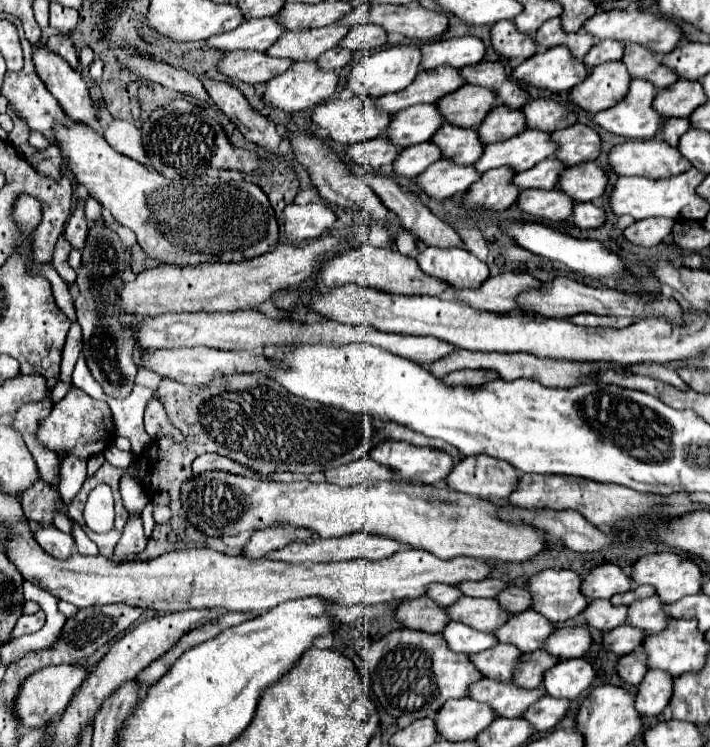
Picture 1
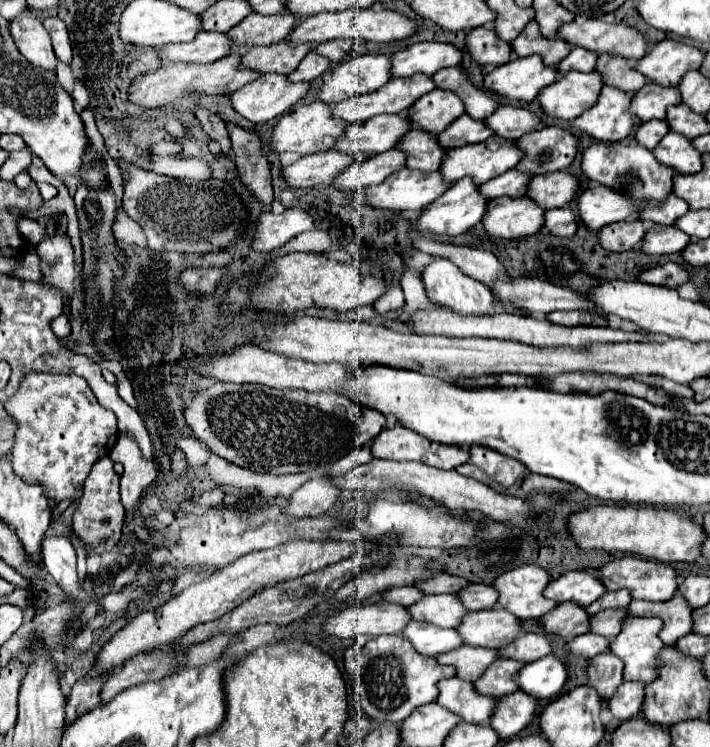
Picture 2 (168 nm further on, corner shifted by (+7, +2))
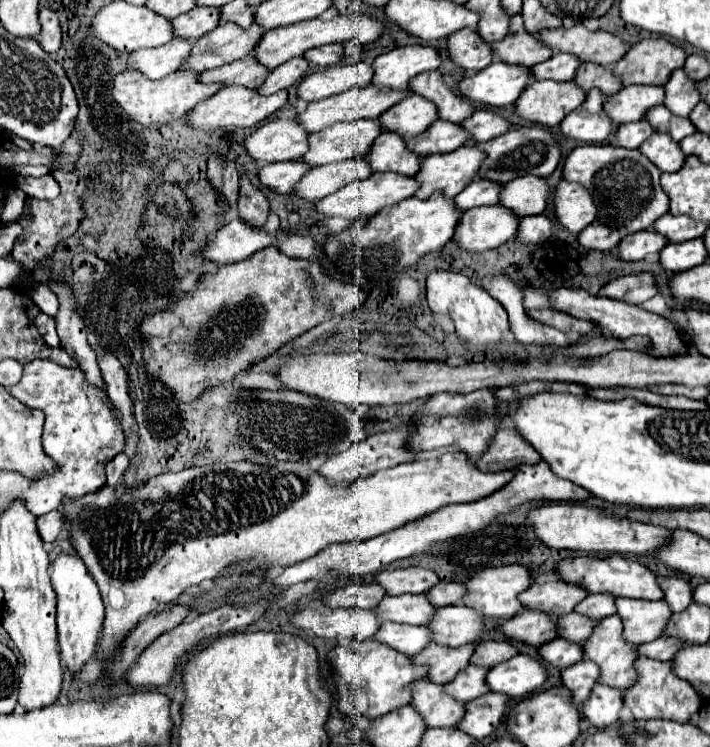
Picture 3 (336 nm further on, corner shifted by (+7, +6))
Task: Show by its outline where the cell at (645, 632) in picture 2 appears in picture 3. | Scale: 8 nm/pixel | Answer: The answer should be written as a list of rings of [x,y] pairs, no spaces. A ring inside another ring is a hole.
[[[618,615],[604,617],[590,639],[584,643],[586,659],[592,659],[602,669],[602,681],[610,687],[628,689],[638,681],[634,667],[638,659],[638,647],[624,639],[622,619]]]

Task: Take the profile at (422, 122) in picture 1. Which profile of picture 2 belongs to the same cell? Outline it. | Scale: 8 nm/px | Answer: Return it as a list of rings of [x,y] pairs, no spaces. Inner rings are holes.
[[[404,113],[376,115],[362,123],[350,123],[332,149],[348,155],[366,153],[370,157],[392,149],[406,131],[410,131],[410,121]]]

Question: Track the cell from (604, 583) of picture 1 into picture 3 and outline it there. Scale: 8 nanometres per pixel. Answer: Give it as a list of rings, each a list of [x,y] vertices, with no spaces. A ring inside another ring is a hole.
[[[552,579],[548,583],[530,585],[518,599],[528,609],[538,609],[550,613],[552,617],[562,617],[588,595],[588,591],[576,583],[568,583],[564,579]]]

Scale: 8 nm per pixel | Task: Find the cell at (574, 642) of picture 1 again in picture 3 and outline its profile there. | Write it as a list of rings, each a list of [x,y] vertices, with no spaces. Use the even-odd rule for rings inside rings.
[[[484,641],[476,647],[472,663],[482,665],[482,667],[494,667],[498,663],[508,661],[510,657],[518,655],[520,651],[512,641]]]

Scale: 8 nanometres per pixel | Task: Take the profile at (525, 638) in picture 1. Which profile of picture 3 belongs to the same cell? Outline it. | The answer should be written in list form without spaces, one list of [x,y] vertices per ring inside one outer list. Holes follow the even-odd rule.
[[[466,605],[440,607],[428,627],[434,631],[434,641],[448,647],[480,643],[484,635],[482,615]]]

